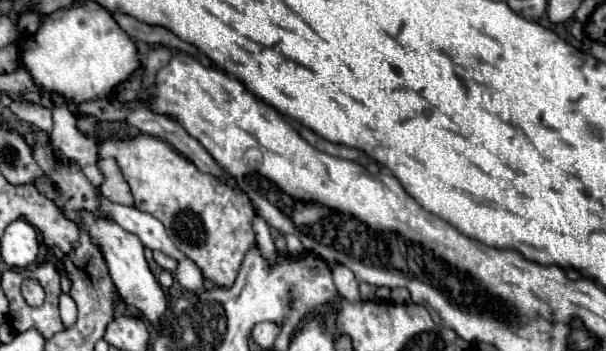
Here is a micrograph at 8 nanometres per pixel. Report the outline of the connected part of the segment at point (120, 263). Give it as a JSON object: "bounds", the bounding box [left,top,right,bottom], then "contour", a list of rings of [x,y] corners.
{"bounds":[81,211,167,327],"contour":[[[83,211],[81,215],[83,215],[83,225],[85,225],[85,229],[91,233],[93,241],[97,243],[97,247],[101,249],[101,253],[103,253],[107,265],[109,265],[111,277],[113,277],[113,281],[115,281],[115,285],[117,285],[117,291],[119,291],[121,299],[123,299],[127,305],[139,309],[141,317],[145,317],[151,325],[159,327],[161,319],[163,319],[165,313],[167,313],[167,297],[165,297],[161,285],[157,283],[155,275],[153,275],[151,269],[149,269],[149,263],[147,263],[147,259],[145,259],[145,249],[143,249],[143,245],[139,243],[139,237],[133,237],[133,233],[121,229],[121,227],[119,227],[117,223],[113,223],[113,221],[95,219],[95,217],[93,217],[91,213],[87,213],[87,211]]]}

